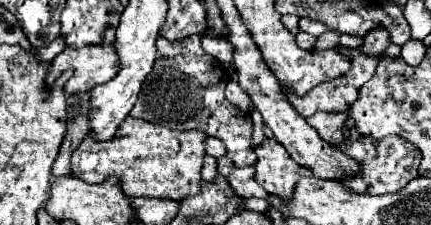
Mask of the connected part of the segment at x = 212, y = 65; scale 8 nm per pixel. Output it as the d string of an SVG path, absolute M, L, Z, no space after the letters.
M159 35L155 45L157 45L157 59L153 71L143 81L139 103L137 107L131 109L131 117L165 125L169 129L203 131L209 137L217 137L225 143L227 157L235 163L235 167L255 165L255 153L251 149L251 135L253 135L251 115L243 113L239 107L231 105L225 99L225 87L229 75L225 75L223 65L215 57L203 51L201 37L195 35L175 43Z

